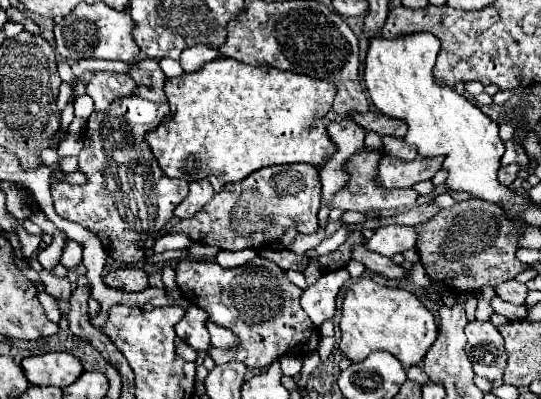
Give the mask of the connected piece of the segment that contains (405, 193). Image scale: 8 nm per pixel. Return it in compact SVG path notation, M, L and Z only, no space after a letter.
M362 148L358 150L354 156L350 156L350 160L346 160L346 172L348 172L348 184L344 188L340 188L332 200L330 200L330 208L342 208L342 210L356 210L356 212L368 212L368 210L382 210L382 208L410 208L416 204L418 194L414 188L384 188L378 182L378 164L380 158L384 156L384 150L370 150L370 148Z

